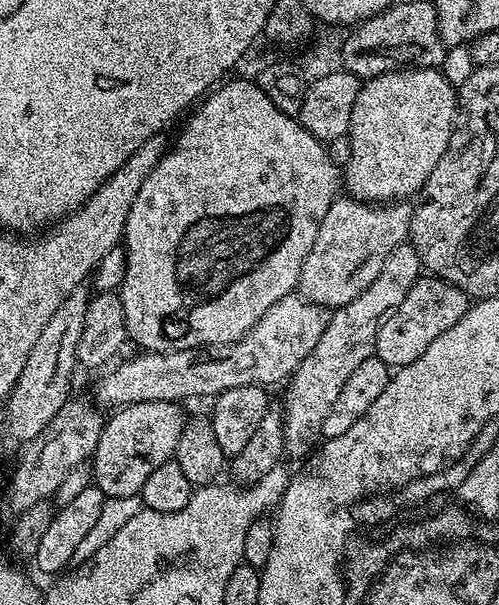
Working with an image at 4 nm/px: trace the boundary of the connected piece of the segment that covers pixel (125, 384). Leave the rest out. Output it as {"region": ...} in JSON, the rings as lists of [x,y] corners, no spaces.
{"region":[[[295,292],[276,300],[260,320],[237,342],[233,343],[219,358],[205,358],[205,353],[198,350],[173,350],[167,354],[153,352],[139,353],[139,358],[130,358],[127,362],[119,361],[114,371],[102,382],[102,394],[115,407],[131,406],[141,402],[176,402],[185,403],[185,398],[206,398],[223,394],[228,388],[241,386],[273,387],[273,382],[285,383],[294,370],[316,348],[320,336],[324,336],[324,328],[328,324],[331,311],[325,306],[317,306],[307,302],[301,294]]]}

